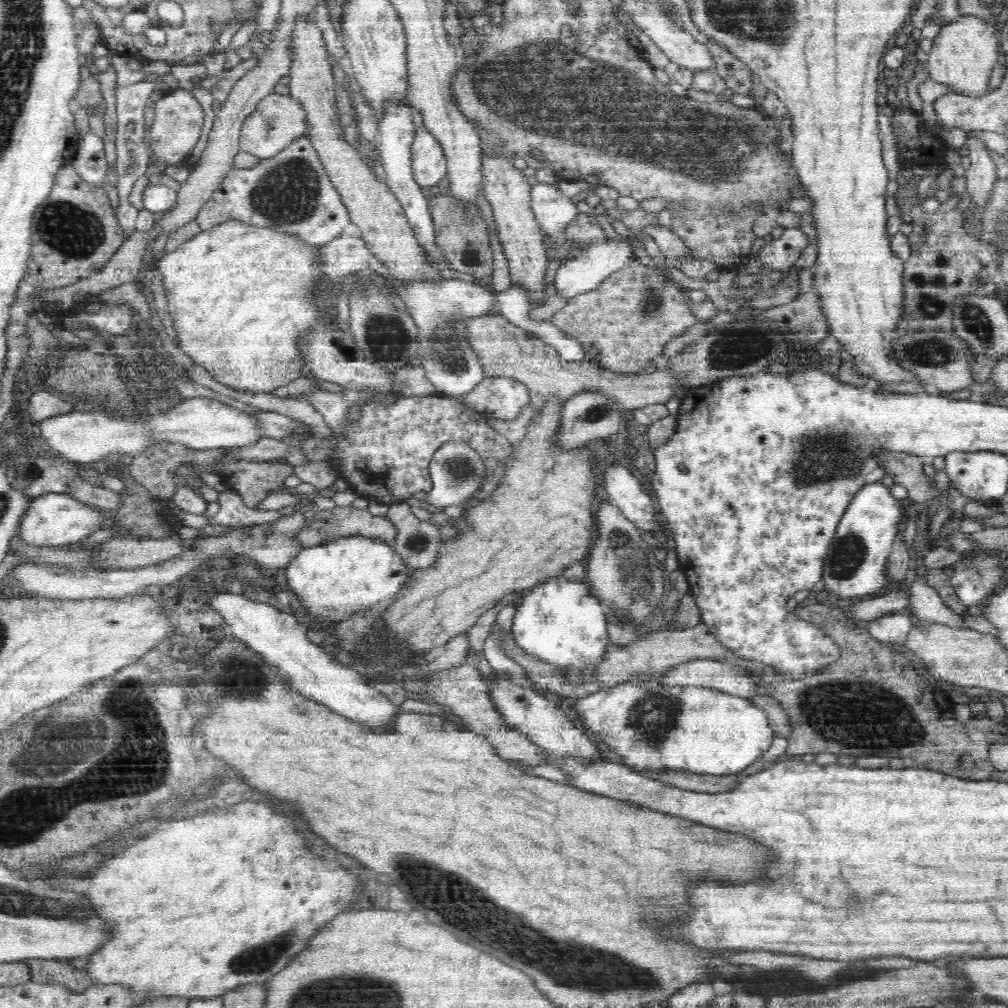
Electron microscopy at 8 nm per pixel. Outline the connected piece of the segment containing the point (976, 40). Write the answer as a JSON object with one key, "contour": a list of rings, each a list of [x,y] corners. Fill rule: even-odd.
{"contour":[[[966,16],[944,27],[933,40],[928,52],[928,78],[952,87],[958,94],[981,98],[988,90],[992,68],[1002,61],[999,50],[999,28],[983,19]]]}

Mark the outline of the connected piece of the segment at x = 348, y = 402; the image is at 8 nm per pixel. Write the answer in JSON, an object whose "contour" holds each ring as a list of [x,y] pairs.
{"contour":[[[326,389],[299,395],[290,394],[287,398],[307,400],[318,412],[320,412],[327,426],[336,435],[345,436],[342,432],[342,421],[346,411],[358,401],[370,400],[374,396],[362,396],[362,392],[350,392],[348,389],[340,393],[330,392]]]}

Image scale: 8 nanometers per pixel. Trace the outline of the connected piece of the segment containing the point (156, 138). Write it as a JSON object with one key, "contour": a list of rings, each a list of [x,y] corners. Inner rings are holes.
{"contour":[[[178,88],[163,95],[156,102],[154,114],[154,121],[143,136],[143,145],[152,152],[152,156],[156,160],[164,160],[170,166],[179,166],[184,163],[186,156],[196,148],[196,144],[202,136],[204,110],[191,91]]]}

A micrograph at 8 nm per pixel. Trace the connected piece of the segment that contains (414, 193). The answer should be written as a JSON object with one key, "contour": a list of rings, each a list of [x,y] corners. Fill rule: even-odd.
{"contour":[[[394,104],[392,108],[386,108],[384,118],[380,118],[378,143],[379,155],[382,168],[386,172],[385,182],[389,185],[389,189],[398,198],[398,203],[405,210],[406,217],[409,218],[409,224],[414,230],[418,243],[426,250],[426,254],[430,254],[435,258],[439,268],[442,270],[452,270],[452,265],[442,255],[442,249],[436,247],[436,232],[434,229],[429,200],[425,190],[413,179],[413,168],[411,167],[411,145],[414,142],[415,127],[412,123],[412,106],[404,104],[397,106]]]}

